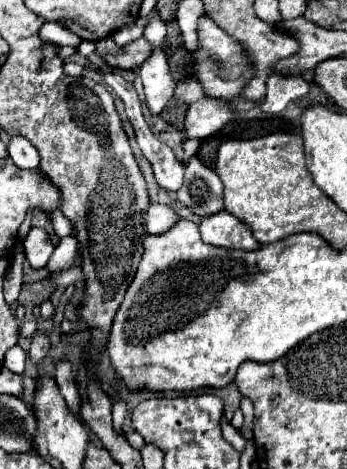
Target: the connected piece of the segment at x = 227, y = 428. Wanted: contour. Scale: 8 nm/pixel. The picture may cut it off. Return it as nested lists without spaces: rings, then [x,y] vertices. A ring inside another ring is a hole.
[[[223,417],[221,423],[223,437],[231,443],[237,451],[242,453],[245,448],[246,440],[243,438],[239,430],[235,429],[227,422],[225,417]]]

